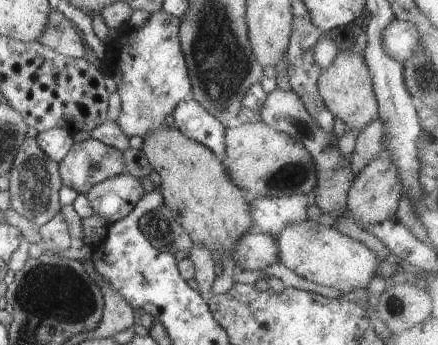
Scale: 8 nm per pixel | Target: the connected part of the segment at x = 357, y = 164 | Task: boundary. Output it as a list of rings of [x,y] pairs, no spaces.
[[[381,120],[370,122],[359,133],[356,139],[354,151],[351,153],[350,161],[354,176],[356,176],[363,167],[379,157],[384,151],[384,126]]]

